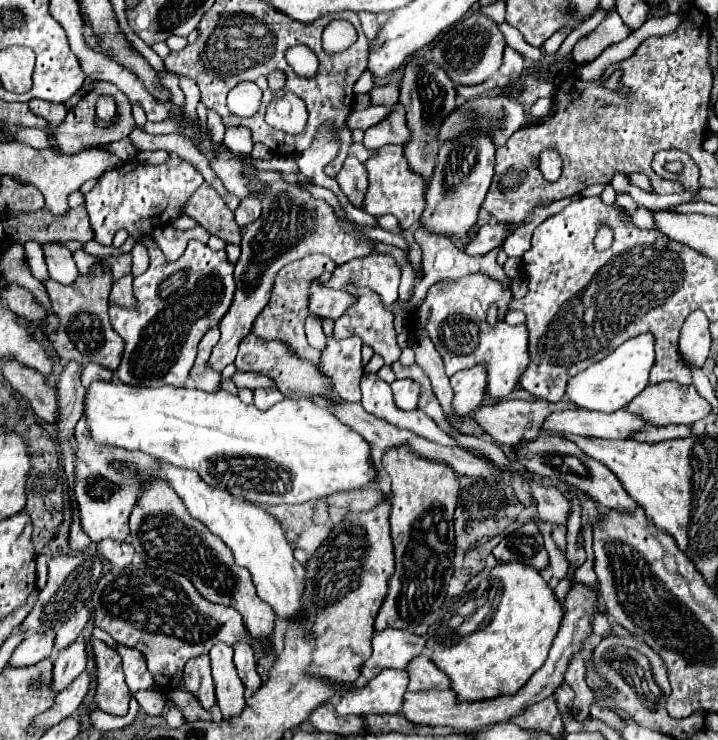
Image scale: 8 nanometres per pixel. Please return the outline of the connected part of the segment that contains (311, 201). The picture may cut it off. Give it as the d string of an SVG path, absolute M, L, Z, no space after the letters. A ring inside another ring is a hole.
M260 172L260 180L264 180L264 184L272 184L272 202L268 202L268 218L260 218L248 228L242 228L242 256L234 268L234 300L220 322L222 336L212 348L208 360L208 368L216 372L222 372L228 364L234 362L238 344L246 334L250 334L252 320L268 302L272 280L282 266L310 254L326 254L334 264L344 264L372 252L370 244L342 232L342 228L336 224L332 206L328 206L324 200L316 200L306 190L284 182L276 172Z

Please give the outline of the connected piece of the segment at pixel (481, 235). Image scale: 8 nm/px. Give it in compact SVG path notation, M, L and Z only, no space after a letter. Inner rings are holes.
M490 222L484 224L478 234L472 238L472 242L466 246L466 250L470 254L486 254L498 246L502 246L502 242L514 234L520 228L520 224L502 224L502 222Z

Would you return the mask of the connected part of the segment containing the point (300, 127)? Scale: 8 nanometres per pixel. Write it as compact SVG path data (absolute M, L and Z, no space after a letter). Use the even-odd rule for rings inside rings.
M284 94L268 104L266 122L276 130L284 130L286 134L300 134L306 128L306 120L306 106L298 102L294 94Z

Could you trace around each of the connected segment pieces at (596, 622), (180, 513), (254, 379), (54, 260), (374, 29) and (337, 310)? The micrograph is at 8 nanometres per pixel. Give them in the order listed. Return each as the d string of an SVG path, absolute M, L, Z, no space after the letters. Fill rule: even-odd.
M596 613L592 620L593 634L600 638L605 638L612 635L611 624L608 622L607 613Z
M152 480L152 484L144 488L144 494L132 510L130 530L132 546L142 562L154 568L166 568L188 576L206 600L236 606L236 610L240 610L240 614L244 616L244 624L248 624L248 632L252 632L252 636L272 634L276 614L272 612L270 604L258 598L250 572L242 566L236 566L232 550L200 520L188 514L184 502L168 482Z
M236 372L232 376L234 384L238 388L250 388L250 390L256 390L256 388L274 388L274 380L264 376L264 374L256 374L256 372Z
M44 244L44 258L46 258L46 264L48 264L48 272L50 272L50 278L60 282L60 284L74 284L76 278L80 276L74 260L72 260L72 252L66 250L64 246L60 244Z
M361 11L356 14L360 19L364 34L366 35L369 41L373 40L380 29L380 26L376 19L376 15L366 11Z
M312 282L308 314L318 314L322 318L338 320L348 310L352 300L356 298L346 290L334 290L324 286L322 282Z

